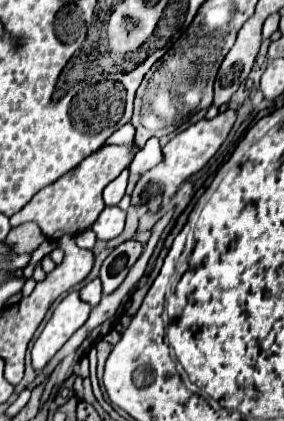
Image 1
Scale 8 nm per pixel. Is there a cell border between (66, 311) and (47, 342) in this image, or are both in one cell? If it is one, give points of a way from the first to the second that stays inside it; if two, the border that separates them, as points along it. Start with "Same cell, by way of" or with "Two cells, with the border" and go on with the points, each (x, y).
Same cell, by way of (59, 329)

